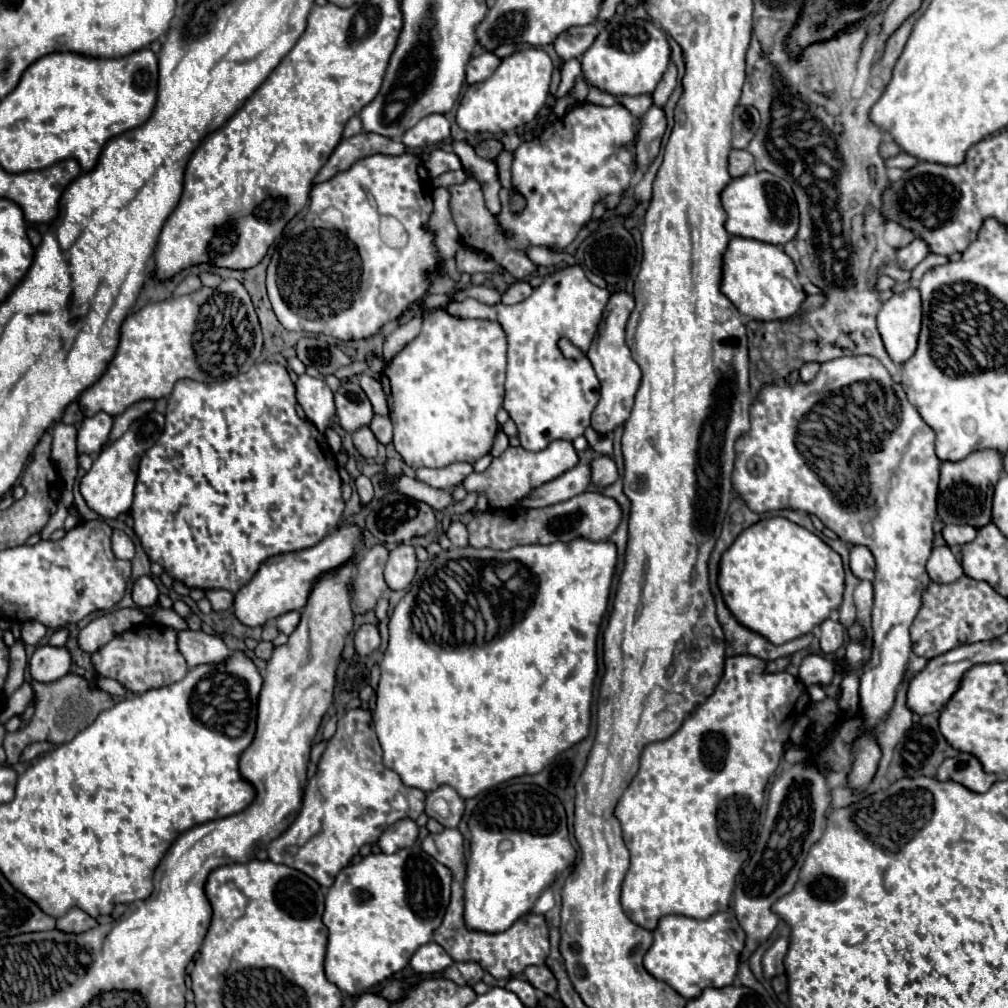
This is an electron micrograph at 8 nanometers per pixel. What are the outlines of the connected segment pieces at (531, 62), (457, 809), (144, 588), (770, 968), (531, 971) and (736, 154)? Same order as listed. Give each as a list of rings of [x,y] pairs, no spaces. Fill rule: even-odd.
[[[527,48],[503,58],[501,66],[483,82],[471,84],[457,108],[457,124],[467,132],[507,132],[531,124],[549,96],[553,62],[539,48]]]
[[[439,786],[437,790],[433,790],[433,792],[427,794],[427,808],[425,808],[427,816],[437,818],[437,820],[439,820],[443,826],[447,826],[447,828],[457,828],[457,824],[459,824],[459,820],[461,820],[461,816],[463,816],[463,810],[465,810],[465,800],[463,800],[451,786]],[[437,798],[443,798],[443,800],[449,804],[449,816],[447,816],[447,818],[437,818],[439,814],[433,812],[431,806],[433,806],[433,802],[435,802]]]
[[[141,576],[133,584],[133,600],[137,606],[141,606],[141,608],[153,606],[153,604],[157,604],[157,598],[159,598],[159,590],[149,576]]]
[[[777,938],[771,948],[765,952],[763,956],[763,974],[765,978],[773,978],[773,976],[779,976],[785,972],[783,968],[783,958],[787,954],[787,948],[789,948],[789,938]]]
[[[531,966],[525,970],[525,976],[537,990],[541,990],[545,994],[557,992],[557,980],[547,966]]]
[[[731,150],[729,154],[729,174],[733,178],[745,176],[753,168],[753,156],[747,150]]]

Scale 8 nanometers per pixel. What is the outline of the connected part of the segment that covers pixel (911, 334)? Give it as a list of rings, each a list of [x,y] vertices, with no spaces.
[[[917,288],[893,294],[877,314],[877,330],[893,362],[903,364],[915,354],[921,328],[921,296]]]

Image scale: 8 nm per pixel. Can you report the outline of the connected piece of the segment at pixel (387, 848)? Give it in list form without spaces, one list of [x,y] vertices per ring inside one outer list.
[[[397,820],[391,828],[387,828],[381,838],[379,838],[379,848],[385,854],[397,852],[399,848],[407,848],[413,846],[413,842],[417,840],[417,824],[413,820]]]

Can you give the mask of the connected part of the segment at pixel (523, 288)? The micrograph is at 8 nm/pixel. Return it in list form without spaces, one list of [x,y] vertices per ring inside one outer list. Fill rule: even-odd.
[[[515,282],[509,286],[509,290],[503,294],[501,302],[503,304],[517,304],[517,302],[523,302],[525,298],[529,298],[533,292],[533,288],[529,286],[529,282]]]

